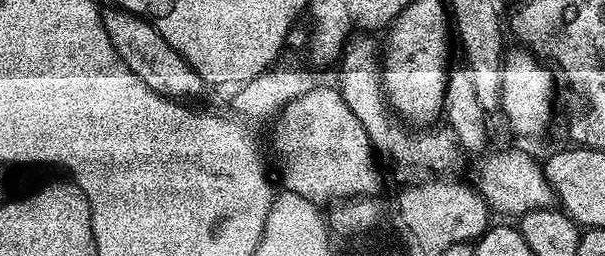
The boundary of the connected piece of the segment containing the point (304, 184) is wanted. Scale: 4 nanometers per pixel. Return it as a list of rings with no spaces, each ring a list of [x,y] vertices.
[[[316,85],[313,90],[296,97],[296,101],[289,103],[273,120],[272,126],[274,132],[270,135],[270,147],[278,158],[278,175],[282,178],[281,186],[285,190],[300,193],[300,197],[319,205],[334,205],[347,199],[374,197],[379,194],[377,191],[382,179],[374,164],[376,150],[370,143],[364,125],[360,125],[360,117],[356,117],[356,113],[348,109],[348,101],[344,101],[337,86]]]

